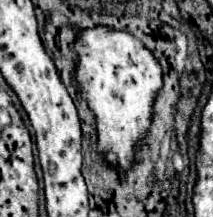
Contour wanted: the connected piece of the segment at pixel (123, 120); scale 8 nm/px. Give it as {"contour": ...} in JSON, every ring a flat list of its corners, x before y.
{"contour":[[96,26,90,30,84,30,80,38,74,44,74,50,80,56,76,78,82,88,84,98,92,104,92,110,98,120,98,148,104,152,106,162,112,166,120,166,122,170,128,170,132,166,134,150,142,144,144,132,152,124,152,102,156,98,156,92,162,88,162,70,150,50,132,34,128,32,114,32,106,26]]}

